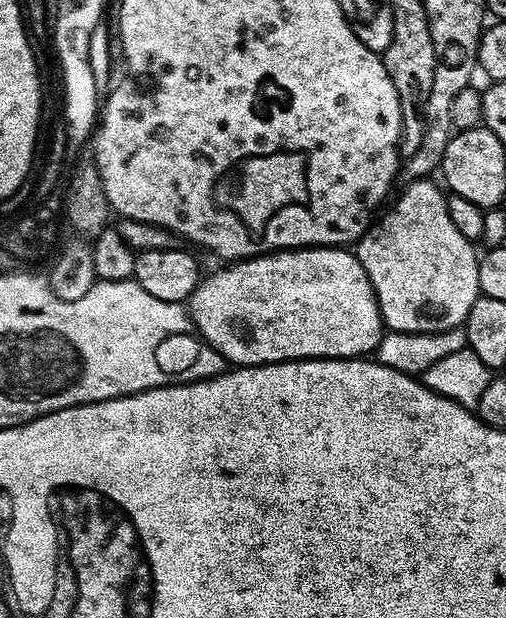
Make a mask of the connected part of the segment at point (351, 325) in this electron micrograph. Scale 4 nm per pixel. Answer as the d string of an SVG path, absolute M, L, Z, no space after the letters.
M308 246L294 250L276 250L264 252L253 258L232 261L224 270L215 270L204 277L189 299L189 317L198 337L207 342L224 360L240 366L260 366L266 362L292 362L298 358L361 358L378 351L379 341L383 339L385 327L379 311L379 301L375 298L375 289L354 253L347 248L334 246Z

